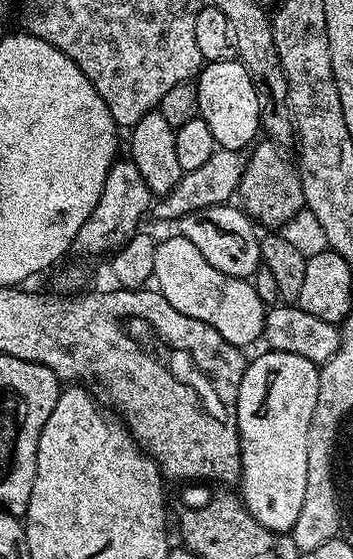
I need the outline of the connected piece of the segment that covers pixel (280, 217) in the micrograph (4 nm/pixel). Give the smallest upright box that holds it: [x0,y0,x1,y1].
[237,140,304,228]

